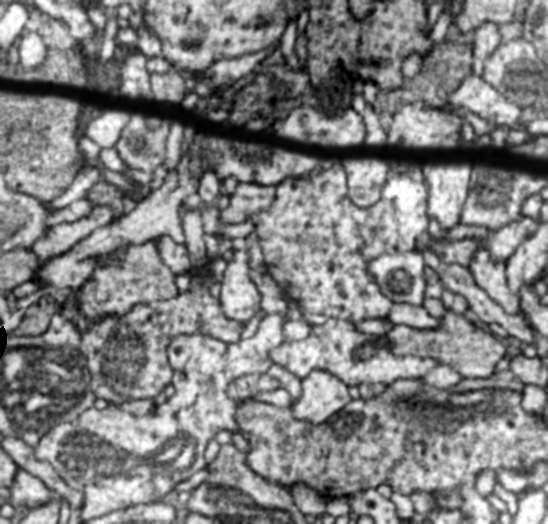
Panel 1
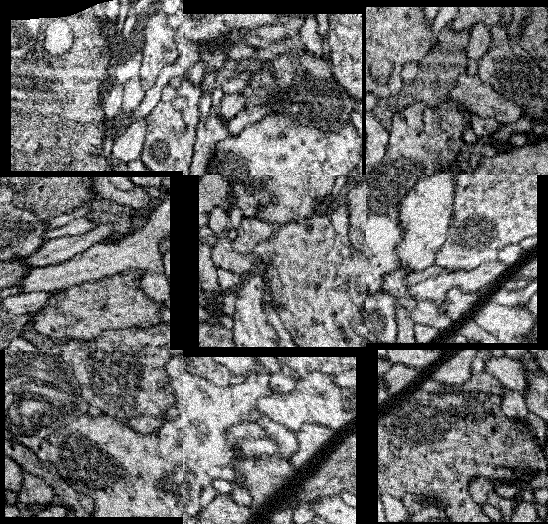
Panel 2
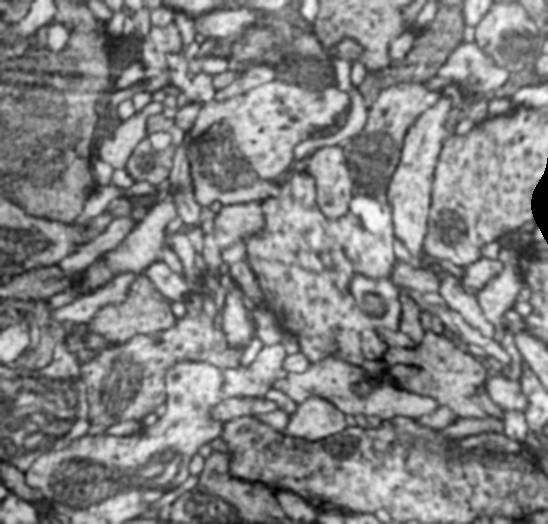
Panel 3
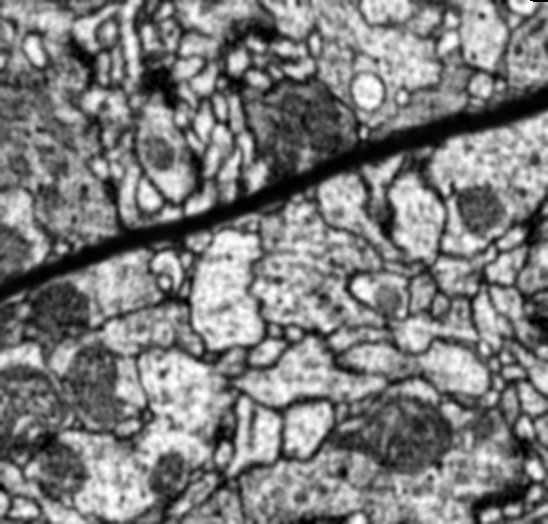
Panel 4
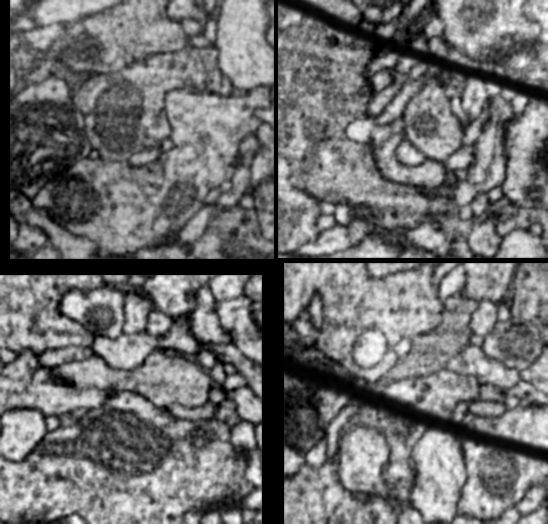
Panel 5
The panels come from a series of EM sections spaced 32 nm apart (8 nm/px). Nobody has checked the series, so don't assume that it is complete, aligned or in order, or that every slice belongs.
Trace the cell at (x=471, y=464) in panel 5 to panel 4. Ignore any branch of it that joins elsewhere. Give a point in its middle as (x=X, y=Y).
(x=494, y=172)

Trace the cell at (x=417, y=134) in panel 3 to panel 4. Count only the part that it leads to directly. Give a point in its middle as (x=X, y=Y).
(x=417, y=215)

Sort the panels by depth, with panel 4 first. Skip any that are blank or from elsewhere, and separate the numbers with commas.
4, 5, 2, 1, 3

